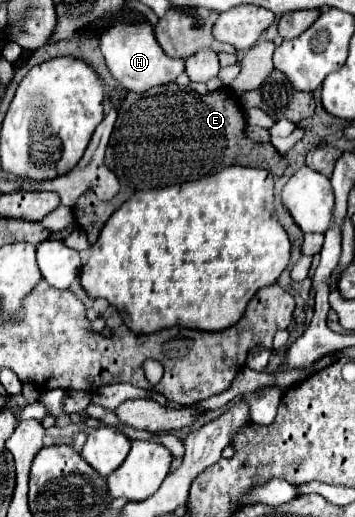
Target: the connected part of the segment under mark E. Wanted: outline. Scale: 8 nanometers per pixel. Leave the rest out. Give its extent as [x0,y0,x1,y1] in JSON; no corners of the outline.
[73,83,287,245]

